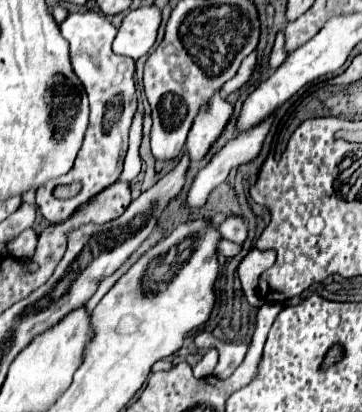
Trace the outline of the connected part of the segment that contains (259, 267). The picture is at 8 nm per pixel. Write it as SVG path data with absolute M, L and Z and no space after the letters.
M252 248L244 258L242 262L238 264L238 276L240 276L240 282L242 282L242 290L246 294L246 300L252 304L252 306L260 306L262 300L258 298L258 292L256 292L256 284L258 284L258 276L270 268L276 260L276 254L272 250L258 250L258 248Z

